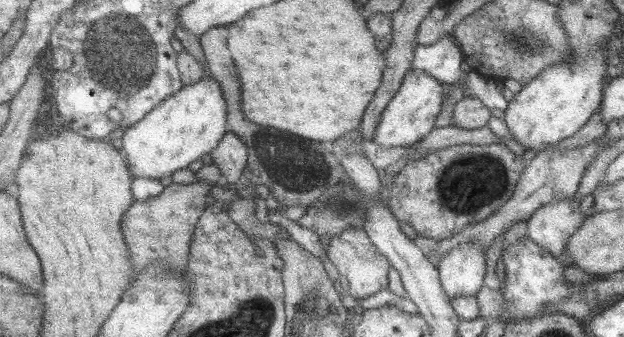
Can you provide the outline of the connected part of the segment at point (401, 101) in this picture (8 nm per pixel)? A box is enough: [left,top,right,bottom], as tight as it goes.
[369,69,444,147]

